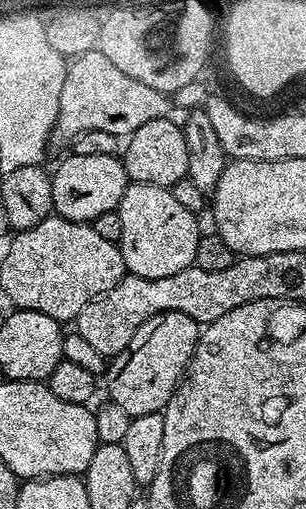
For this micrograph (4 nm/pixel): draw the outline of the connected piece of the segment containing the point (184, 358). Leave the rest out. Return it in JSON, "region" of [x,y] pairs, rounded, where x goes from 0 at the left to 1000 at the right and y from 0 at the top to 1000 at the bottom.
{"region":[[[529,613],[487,625],[441,650],[422,680],[359,701],[343,723],[346,784],[425,817],[529,809],[611,729],[654,650],[657,640],[618,617]]]}

